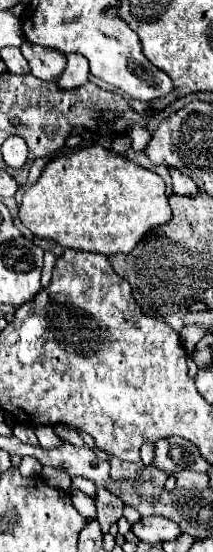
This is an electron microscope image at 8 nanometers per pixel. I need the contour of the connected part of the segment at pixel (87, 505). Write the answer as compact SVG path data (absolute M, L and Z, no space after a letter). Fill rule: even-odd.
M71 489L69 491L69 495L71 495L71 501L73 501L73 505L75 505L75 509L83 515L83 517L95 517L95 501L89 497L89 495L85 495L83 491L79 491L79 489Z

